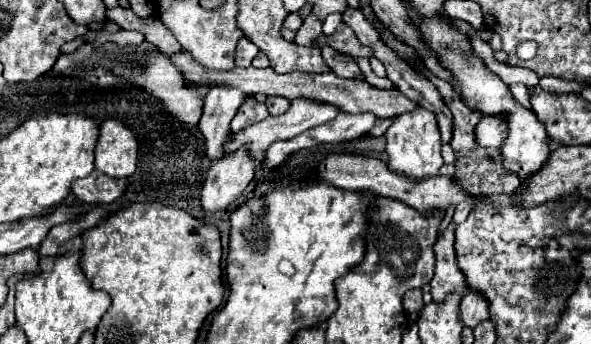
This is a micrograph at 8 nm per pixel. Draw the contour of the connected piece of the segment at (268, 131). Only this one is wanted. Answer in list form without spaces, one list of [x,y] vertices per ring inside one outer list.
[[[296,98],[296,100],[290,102],[288,112],[284,112],[280,116],[268,116],[260,124],[252,124],[252,126],[244,128],[244,132],[232,134],[232,142],[226,146],[226,152],[236,150],[240,144],[248,142],[252,156],[256,156],[256,160],[264,160],[264,152],[266,152],[266,148],[272,142],[276,142],[276,140],[288,140],[292,136],[298,136],[298,134],[306,132],[308,128],[314,128],[314,126],[320,126],[320,124],[326,124],[326,122],[334,120],[338,114],[340,114],[340,108],[334,108],[332,104],[324,104],[324,102],[312,100],[312,98]]]

